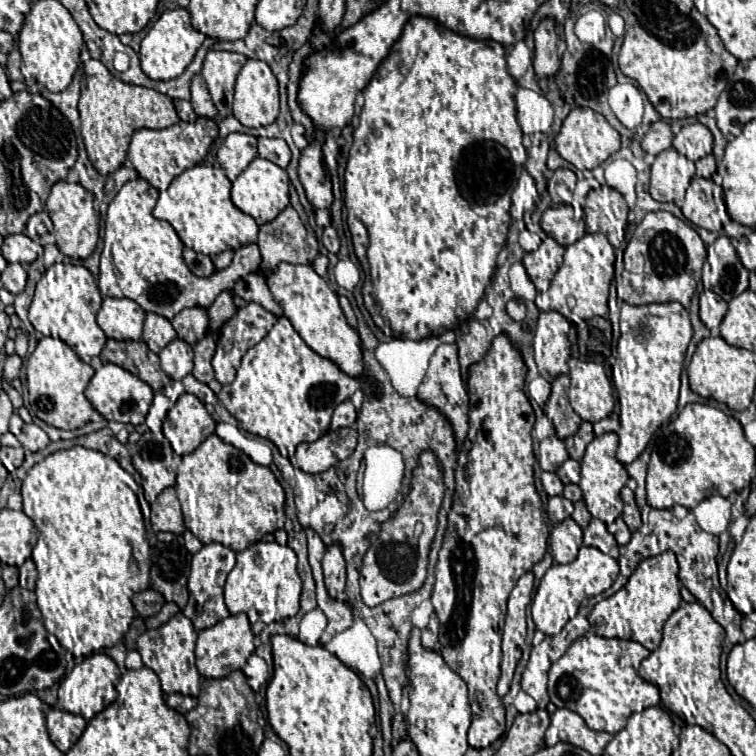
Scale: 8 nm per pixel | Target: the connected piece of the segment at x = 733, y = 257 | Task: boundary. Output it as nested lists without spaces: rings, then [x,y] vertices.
[[[721,235],[706,249],[701,278],[704,289],[715,291],[725,301],[741,295],[749,287],[749,271],[741,265],[731,239]]]

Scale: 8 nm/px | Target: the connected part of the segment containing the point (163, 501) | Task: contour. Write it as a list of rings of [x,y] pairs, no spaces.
[[[165,489],[155,503],[151,503],[151,525],[155,531],[171,531],[171,533],[183,533],[183,513],[179,507],[179,499],[175,495],[175,489]]]

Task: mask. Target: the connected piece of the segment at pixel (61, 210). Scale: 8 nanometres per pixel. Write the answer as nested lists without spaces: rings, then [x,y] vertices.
[[[57,181],[51,187],[49,199],[45,203],[45,211],[49,213],[55,229],[57,247],[63,255],[73,259],[87,259],[95,251],[100,229],[100,216],[95,209],[93,193],[83,189],[79,183]]]

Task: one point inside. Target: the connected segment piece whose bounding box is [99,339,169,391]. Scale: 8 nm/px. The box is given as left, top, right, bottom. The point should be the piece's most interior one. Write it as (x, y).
(135, 356)

